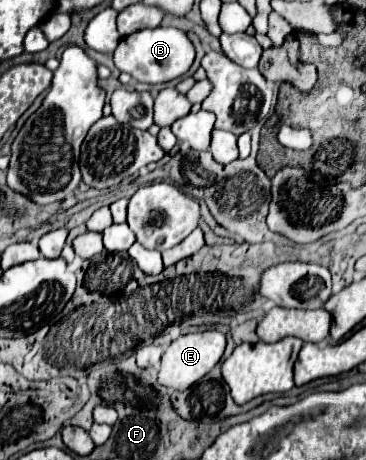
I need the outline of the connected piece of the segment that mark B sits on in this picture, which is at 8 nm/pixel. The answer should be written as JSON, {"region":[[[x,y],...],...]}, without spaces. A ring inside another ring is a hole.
{"region":[[[157,26],[157,28],[139,30],[139,32],[133,32],[131,36],[121,38],[119,46],[115,48],[113,60],[121,72],[131,74],[137,82],[163,84],[183,76],[191,68],[195,60],[195,48],[183,30],[173,26],[167,26],[167,28]]]}

